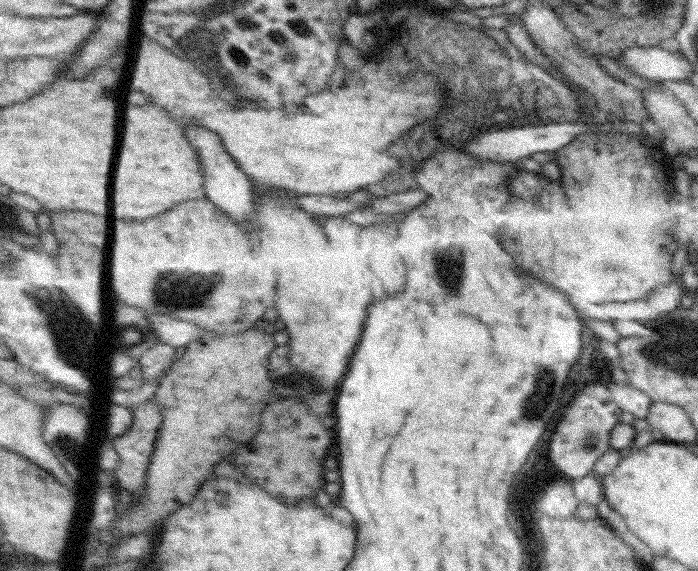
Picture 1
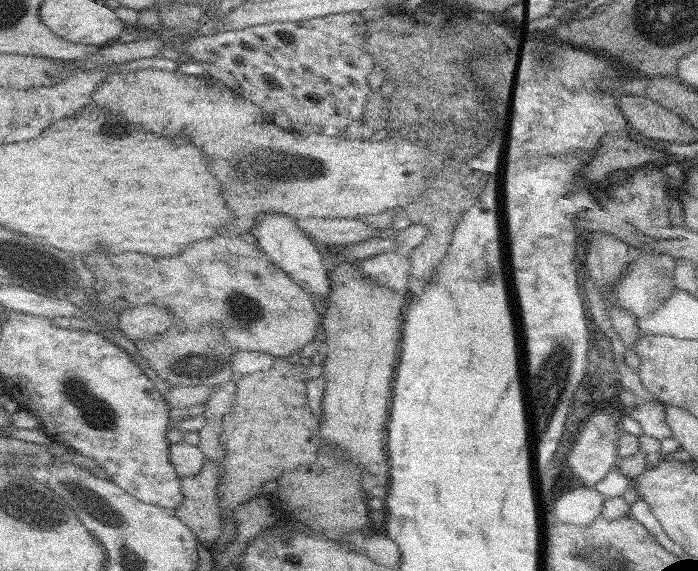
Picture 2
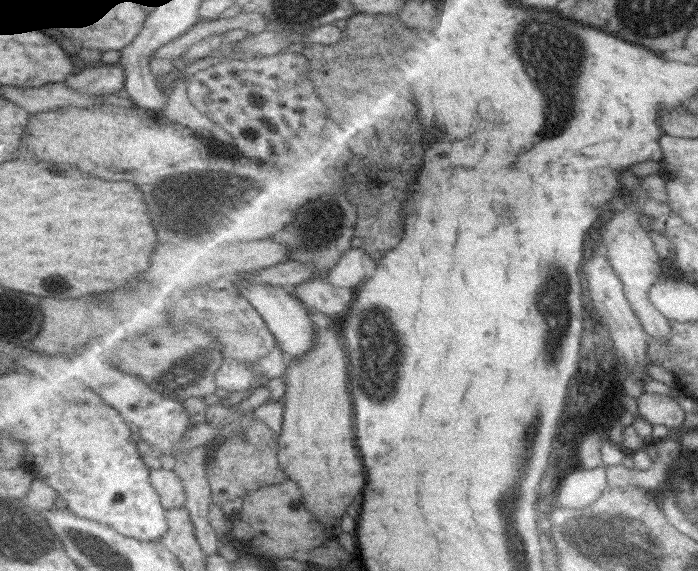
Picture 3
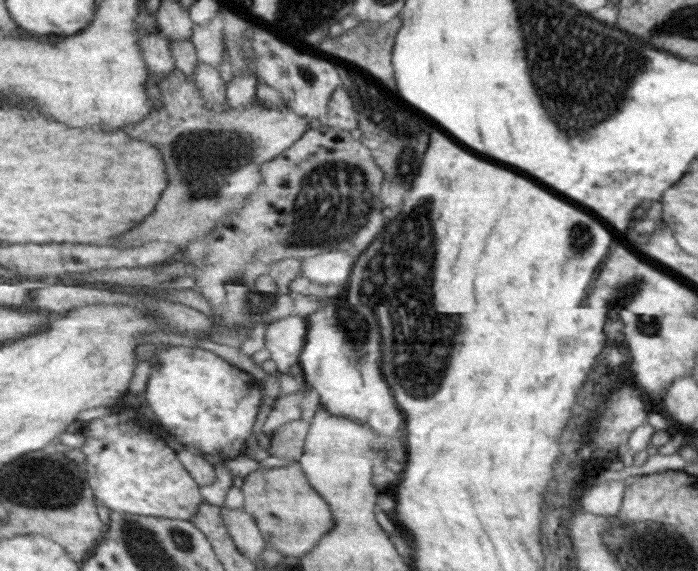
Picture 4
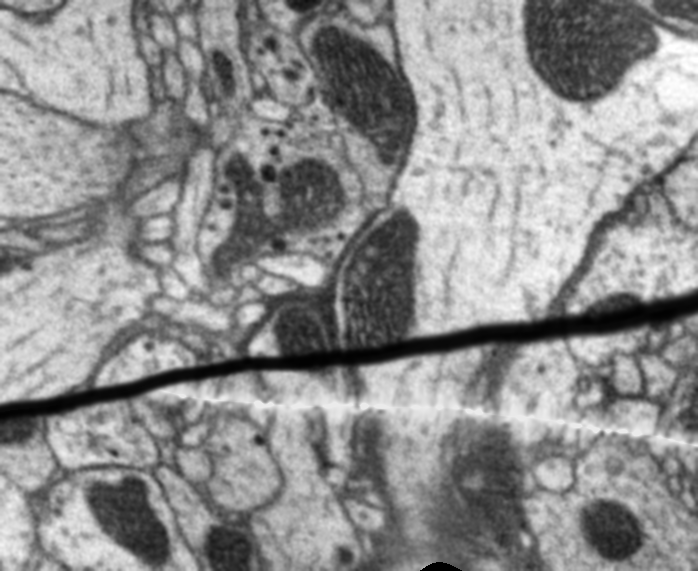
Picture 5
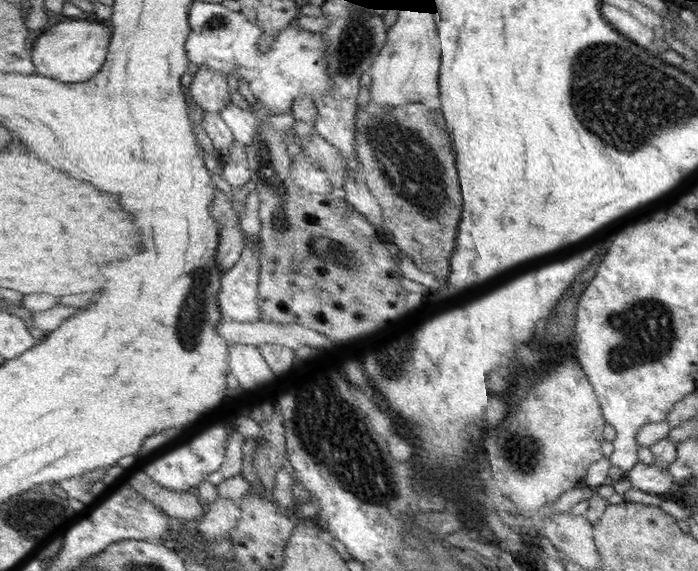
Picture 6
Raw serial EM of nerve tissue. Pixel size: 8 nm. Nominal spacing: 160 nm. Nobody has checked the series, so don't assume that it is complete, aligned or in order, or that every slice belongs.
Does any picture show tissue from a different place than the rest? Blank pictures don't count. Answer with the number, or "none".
none

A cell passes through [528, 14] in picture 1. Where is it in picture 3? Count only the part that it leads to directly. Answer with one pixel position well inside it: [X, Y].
[675, 123]

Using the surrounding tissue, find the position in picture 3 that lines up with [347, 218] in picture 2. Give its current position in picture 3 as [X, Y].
[300, 235]

